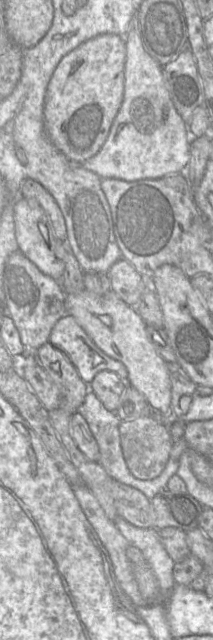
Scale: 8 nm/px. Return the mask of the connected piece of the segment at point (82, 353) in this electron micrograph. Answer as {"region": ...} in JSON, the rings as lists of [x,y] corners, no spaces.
{"region":[[[67,313],[53,326],[49,343],[63,351],[88,385],[101,370],[110,370],[127,381],[125,365],[106,355],[89,338],[75,318]]]}

